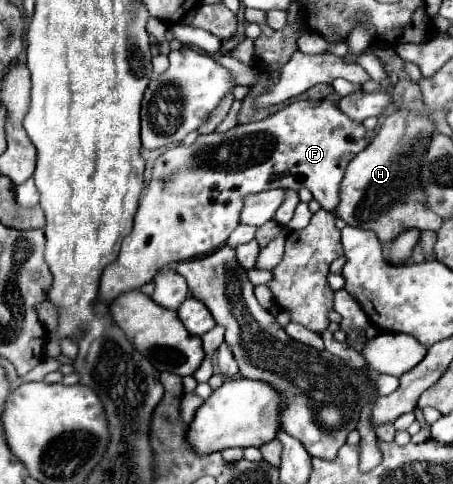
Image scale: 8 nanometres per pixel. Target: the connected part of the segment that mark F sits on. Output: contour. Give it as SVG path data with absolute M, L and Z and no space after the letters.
M303 99L287 105L285 109L259 123L237 125L227 133L199 135L197 141L189 147L177 145L167 149L157 157L149 189L139 199L139 211L135 215L133 231L123 239L119 257L109 267L105 267L101 275L97 301L107 303L125 291L143 287L145 283L153 281L159 269L167 265L197 259L217 251L221 245L225 245L227 237L239 225L239 211L243 205L241 199L249 193L261 193L279 187L299 191L301 187L307 187L325 211L333 211L339 203L339 183L343 179L345 167L369 143L371 139L365 125L351 121L339 109L339 105L327 99Z

